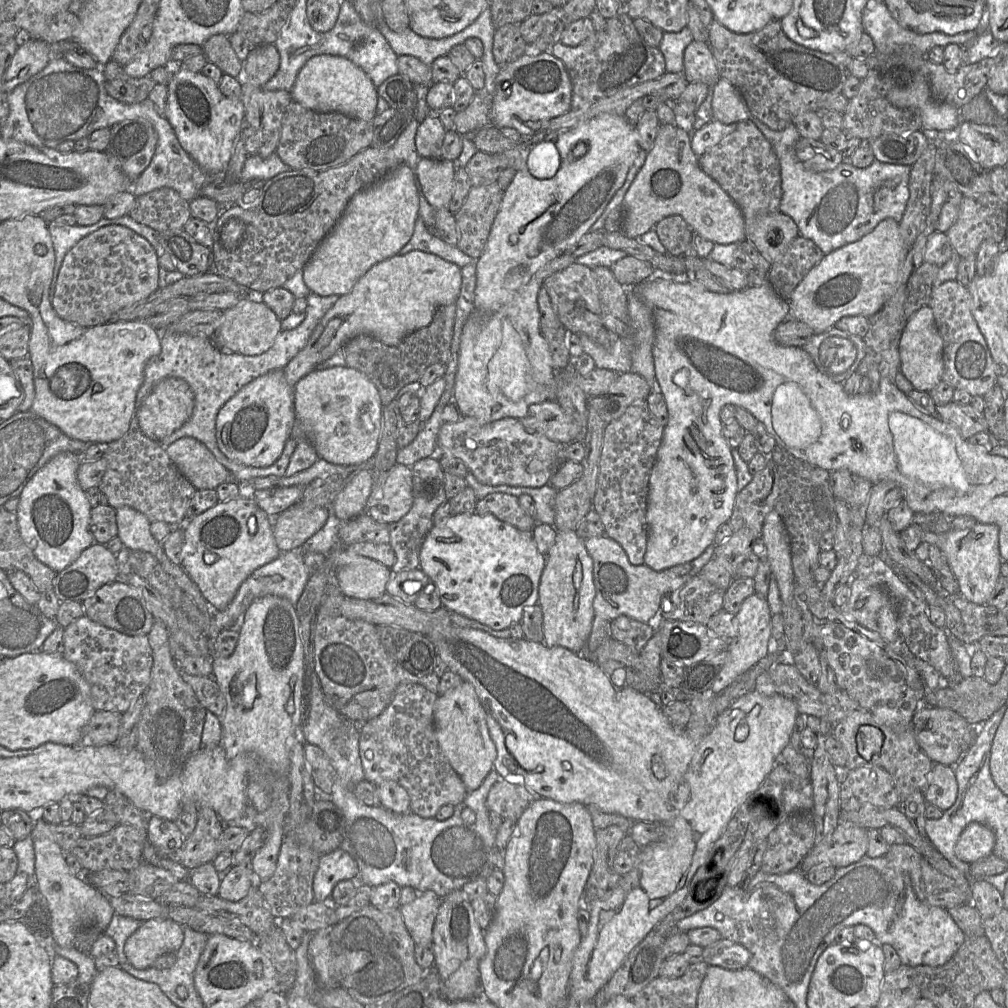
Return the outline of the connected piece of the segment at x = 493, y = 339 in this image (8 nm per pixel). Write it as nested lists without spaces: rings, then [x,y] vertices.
[[[562,254],[539,269],[512,298],[495,314],[473,310],[468,316],[460,337],[458,368],[454,384],[454,401],[462,417],[474,417],[480,424],[488,424],[502,418],[521,419],[528,413],[530,405],[545,401],[556,401],[557,384],[555,371],[546,339],[540,330],[540,312],[537,295],[544,280],[575,263],[572,255]]]

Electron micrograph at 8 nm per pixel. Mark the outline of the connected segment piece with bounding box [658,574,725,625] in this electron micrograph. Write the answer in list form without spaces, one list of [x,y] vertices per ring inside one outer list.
[[[700,575],[691,577],[680,589],[673,591],[669,596],[673,610],[665,611],[660,606],[660,614],[658,618],[669,621],[682,621],[706,625],[709,619],[723,609],[725,591],[715,587]]]

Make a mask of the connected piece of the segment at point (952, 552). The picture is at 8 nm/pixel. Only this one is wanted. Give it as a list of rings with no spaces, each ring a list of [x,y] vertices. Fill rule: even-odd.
[[[977,523],[970,528],[950,529],[940,534],[925,529],[922,542],[936,545],[941,550],[959,583],[960,593],[965,599],[978,605],[987,603],[1001,575],[1002,559],[999,551],[999,527],[997,525]]]

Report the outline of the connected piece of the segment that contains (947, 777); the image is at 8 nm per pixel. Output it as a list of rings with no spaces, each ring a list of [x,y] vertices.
[[[934,764],[929,785],[923,793],[925,801],[945,811],[955,803],[957,794],[958,783],[954,766]]]

